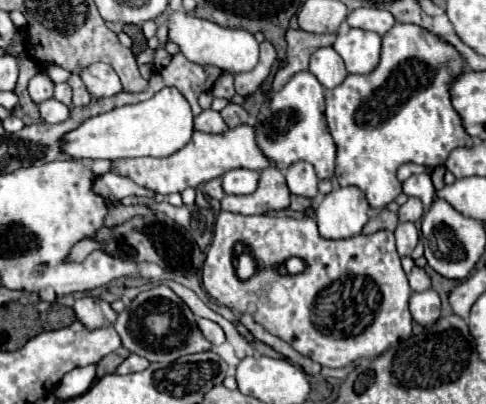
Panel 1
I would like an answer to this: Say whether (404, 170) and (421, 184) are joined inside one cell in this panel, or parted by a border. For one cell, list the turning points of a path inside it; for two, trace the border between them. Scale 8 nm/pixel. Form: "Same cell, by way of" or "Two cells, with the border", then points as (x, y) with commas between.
Two cells, with the border (401, 185), (403, 182), (405, 182), (405, 180), (407, 180), (407, 178), (409, 178), (409, 176), (412, 176), (413, 174), (429, 172)

